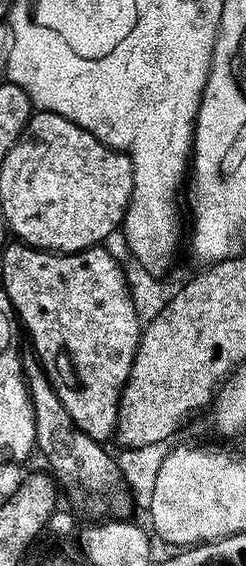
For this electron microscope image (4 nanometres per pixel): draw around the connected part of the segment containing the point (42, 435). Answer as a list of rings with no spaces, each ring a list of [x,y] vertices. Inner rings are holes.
[[[25,353],[21,356],[21,371],[25,374],[25,384],[29,390],[29,400],[33,406],[35,417],[35,437],[37,438],[36,450],[41,451],[43,458],[49,462],[48,470],[62,484],[66,483],[93,511],[98,511],[98,516],[125,517],[131,511],[131,496],[128,490],[117,491],[122,482],[120,469],[117,467],[116,458],[104,451],[98,440],[87,437],[75,425],[67,407],[59,401],[59,395],[51,385],[47,373],[41,367],[36,355]]]

